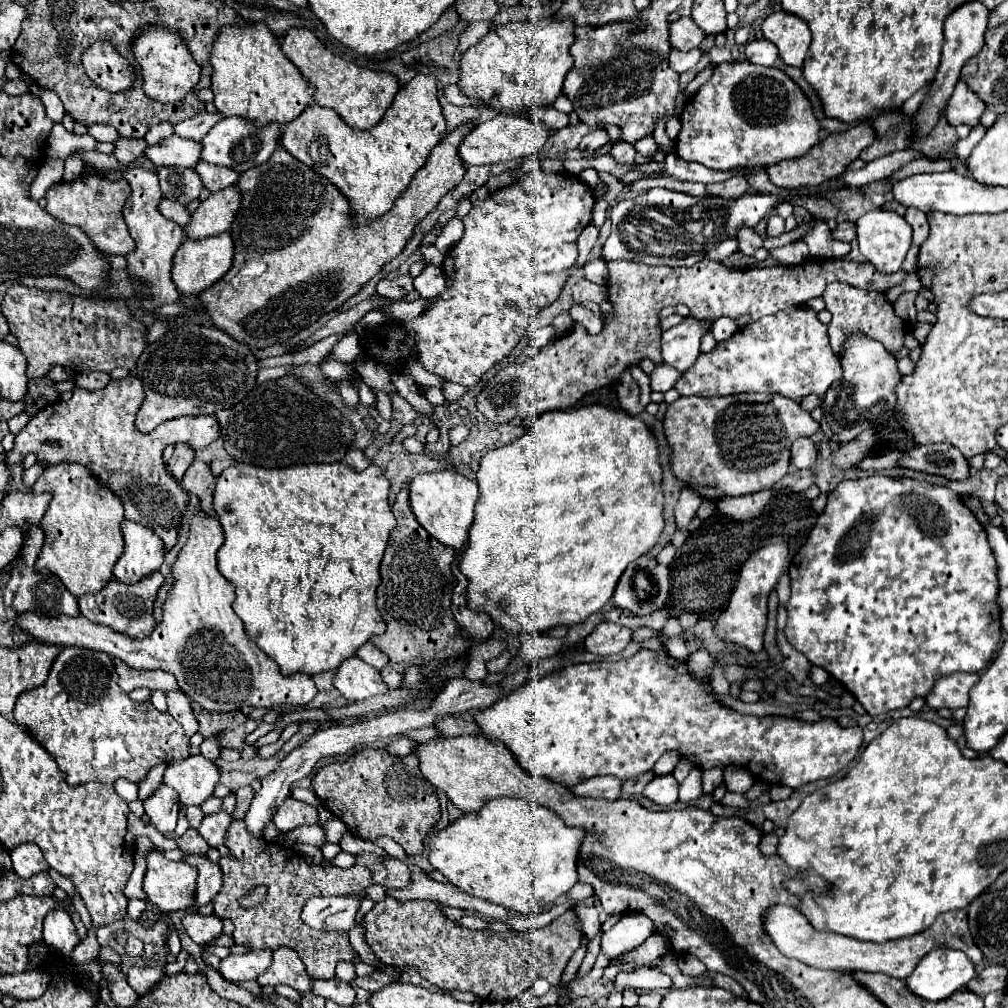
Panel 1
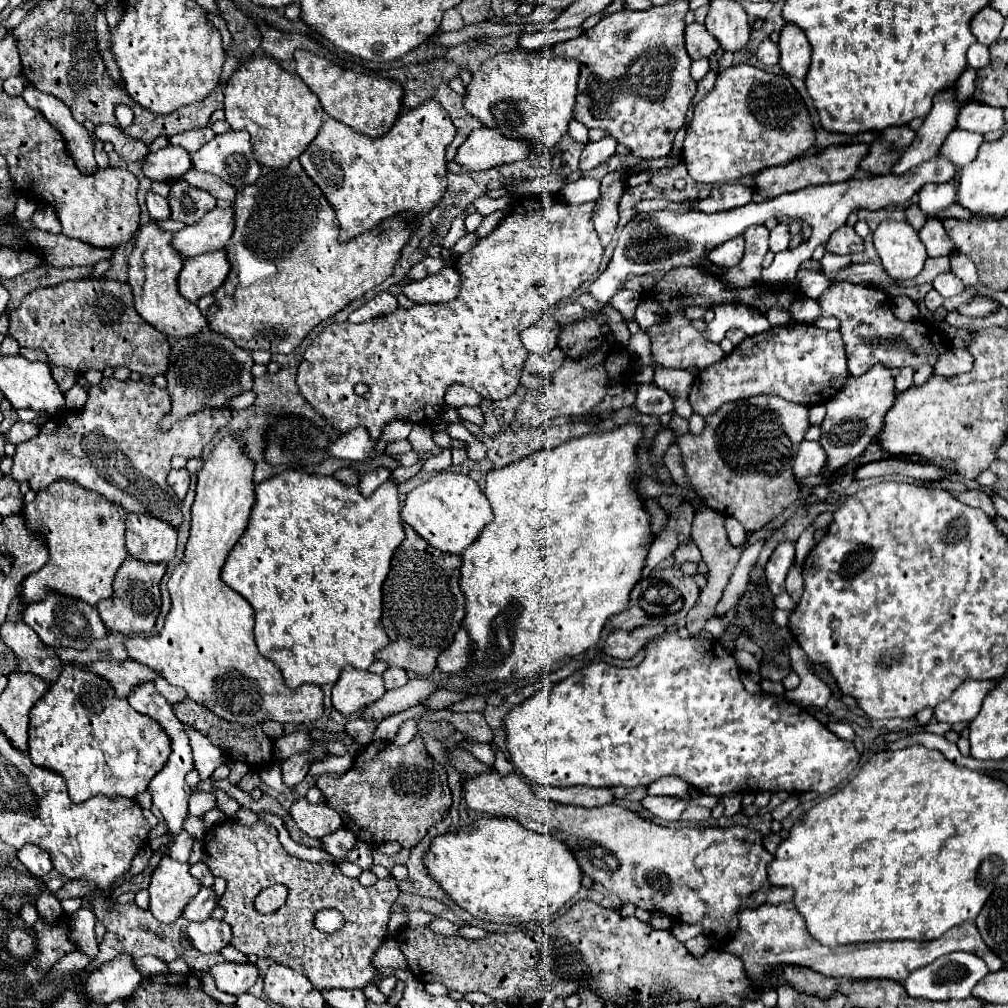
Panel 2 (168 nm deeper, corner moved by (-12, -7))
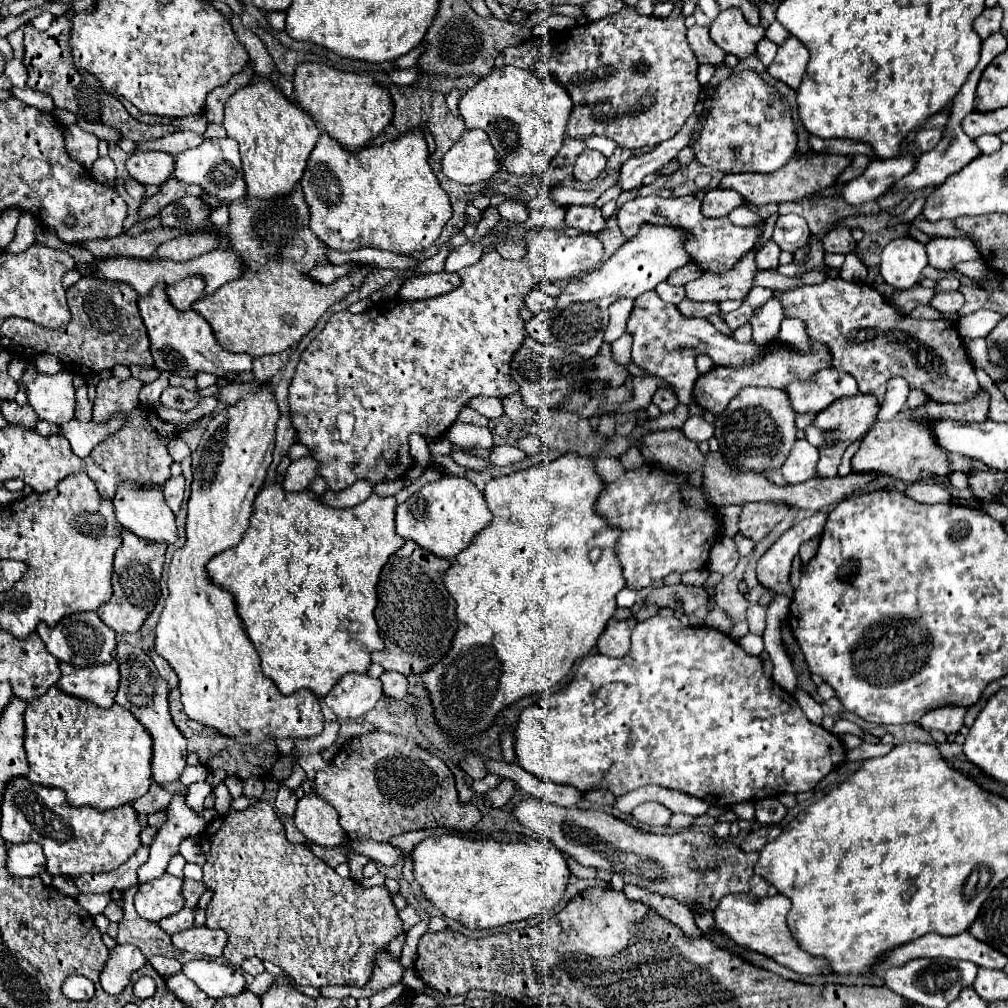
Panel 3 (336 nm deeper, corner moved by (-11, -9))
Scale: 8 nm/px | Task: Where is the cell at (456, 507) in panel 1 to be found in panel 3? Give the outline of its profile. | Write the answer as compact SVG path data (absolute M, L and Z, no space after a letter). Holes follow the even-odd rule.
M443 475L439 481L423 485L405 503L397 505L397 535L413 539L425 551L453 559L463 551L471 539L491 523L491 511L487 509L483 493L465 477Z

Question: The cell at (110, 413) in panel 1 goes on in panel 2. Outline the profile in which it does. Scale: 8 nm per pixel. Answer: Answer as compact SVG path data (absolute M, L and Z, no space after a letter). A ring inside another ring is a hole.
M114 375L104 377L98 385L90 387L88 401L82 411L66 409L62 413L48 417L48 421L42 423L38 437L16 445L16 453L12 455L14 465L10 469L10 477L18 483L26 481L34 491L46 489L46 485L58 479L74 481L84 489L92 489L104 495L106 499L120 503L126 511L150 513L152 517L158 517L178 527L182 523L180 499L166 483L166 477L170 473L170 461L176 455L182 455L186 459L200 457L204 445L212 441L212 437L222 427L228 425L232 415L228 409L204 409L170 425L166 431L160 431L160 421L162 417L166 417L166 413L170 413L168 389L160 389L154 383L144 383L144 381L132 381L132 379L120 381Z

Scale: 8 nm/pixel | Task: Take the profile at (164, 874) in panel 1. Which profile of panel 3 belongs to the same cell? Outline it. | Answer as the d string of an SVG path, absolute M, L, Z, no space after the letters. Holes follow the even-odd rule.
M163 873L159 879L153 879L139 887L135 895L135 909L139 917L147 921L161 921L185 907L183 899L183 879Z

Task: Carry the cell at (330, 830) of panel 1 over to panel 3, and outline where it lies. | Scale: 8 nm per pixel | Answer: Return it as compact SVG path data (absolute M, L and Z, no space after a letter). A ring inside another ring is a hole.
M305 795L299 799L293 823L307 837L307 841L315 845L335 847L347 839L339 825L337 811L317 795Z

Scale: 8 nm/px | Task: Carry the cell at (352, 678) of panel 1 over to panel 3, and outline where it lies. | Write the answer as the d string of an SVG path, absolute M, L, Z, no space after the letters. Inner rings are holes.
M361 673L343 675L325 697L325 703L339 719L357 719L381 699L381 681Z

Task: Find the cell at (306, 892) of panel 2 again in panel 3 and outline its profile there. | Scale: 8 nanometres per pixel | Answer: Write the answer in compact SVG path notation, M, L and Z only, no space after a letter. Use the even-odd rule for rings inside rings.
M257 801L253 807L249 809L243 809L243 811L229 811L227 815L221 815L217 819L213 819L207 829L199 835L199 845L201 845L201 851L203 855L207 857L207 863L203 865L203 883L215 891L211 903L207 905L207 921L205 925L207 927L219 927L223 929L229 939L227 939L227 945L223 949L223 957L231 963L231 965L239 965L241 961L249 959L249 957L259 957L261 961L271 961L275 963L277 967L281 967L287 975L293 977L293 981L297 985L311 985L311 987L317 987L317 989L323 989L323 987L329 987L329 985L357 985L357 987L363 987L369 977L371 977L371 971L373 971L373 959L375 959L375 953L379 949L385 949L389 945L391 939L395 939L399 933L403 933L403 925L401 925L401 919L397 915L397 909L391 901L391 893L385 885L381 887L361 887L361 883L353 881L353 879L343 879L335 873L333 867L329 867L327 863L323 863L321 859L317 859L307 847L303 845L295 845L295 843L289 843L287 837L285 837L285 827L283 827L283 821L281 817L275 813L275 809L271 805L267 805L265 801Z

